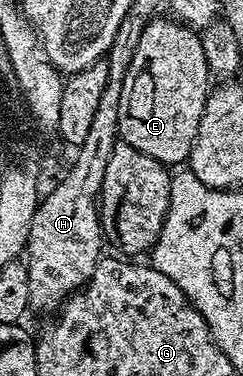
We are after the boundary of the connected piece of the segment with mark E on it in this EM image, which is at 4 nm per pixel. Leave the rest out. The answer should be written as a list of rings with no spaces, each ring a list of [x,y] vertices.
[[[173,17],[165,18],[152,18],[140,33],[140,45],[136,45],[136,53],[132,53],[132,65],[128,65],[124,89],[120,89],[118,133],[121,142],[132,145],[132,149],[140,149],[140,153],[148,153],[148,157],[156,161],[167,165],[185,164],[200,129],[206,98],[212,90],[212,72],[204,57],[199,32]]]

